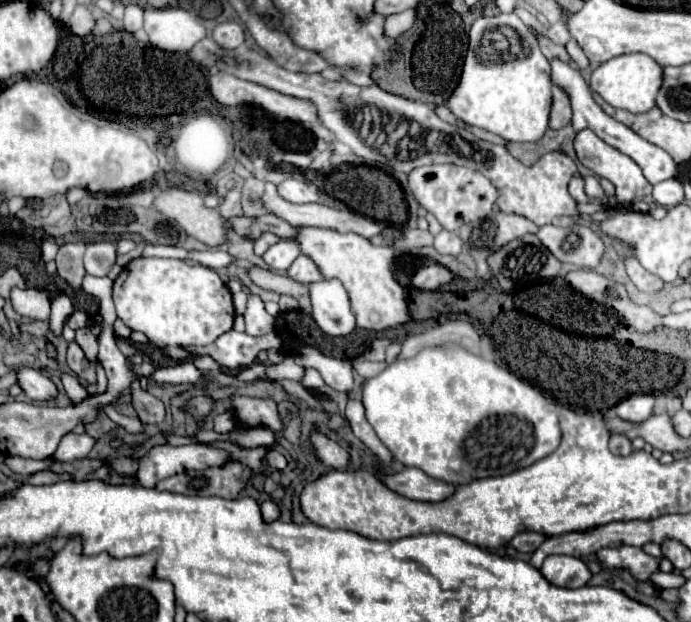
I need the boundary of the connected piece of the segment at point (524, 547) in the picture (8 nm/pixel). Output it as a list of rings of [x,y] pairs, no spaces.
[[[528,531],[528,533],[520,533],[520,535],[516,535],[508,545],[514,547],[516,551],[520,551],[520,553],[532,553],[534,549],[540,547],[540,543],[542,543],[544,539],[546,539],[546,535]]]

